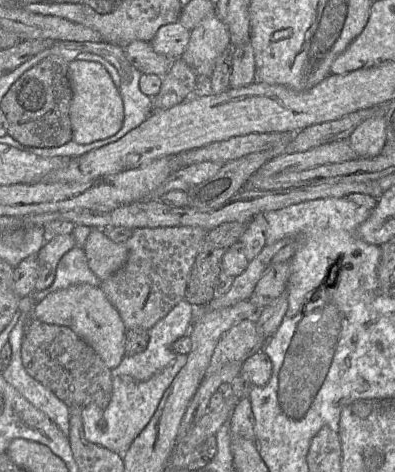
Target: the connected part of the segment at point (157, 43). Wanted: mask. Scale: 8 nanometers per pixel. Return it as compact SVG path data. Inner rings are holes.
M176 21L159 28L150 43L156 53L176 60L184 53L190 34L190 30Z

